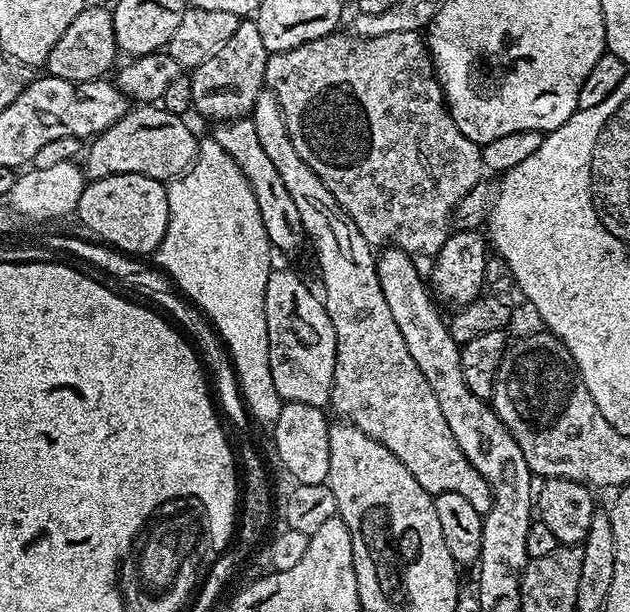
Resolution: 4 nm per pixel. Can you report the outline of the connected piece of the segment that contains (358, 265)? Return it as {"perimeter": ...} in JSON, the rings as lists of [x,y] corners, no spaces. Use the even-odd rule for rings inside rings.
{"perimeter":[[[269,88],[263,89],[256,96],[256,104],[248,117],[255,125],[261,147],[267,152],[276,171],[280,172],[281,179],[300,212],[309,245],[314,245],[314,254],[318,257],[318,270],[322,273],[320,294],[336,332],[336,372],[330,393],[332,410],[338,413],[339,419],[351,422],[360,428],[360,432],[384,444],[384,448],[388,448],[388,452],[392,452],[392,456],[396,456],[396,460],[400,460],[400,464],[404,464],[404,468],[416,476],[416,484],[420,484],[420,488],[427,490],[430,495],[457,492],[472,503],[476,512],[486,515],[492,508],[492,492],[484,476],[480,476],[480,472],[468,464],[464,452],[460,452],[460,444],[456,444],[456,436],[452,436],[440,413],[440,404],[436,404],[436,392],[432,392],[428,380],[424,380],[424,372],[416,368],[416,360],[412,360],[408,353],[408,344],[404,344],[404,336],[400,336],[400,328],[396,328],[396,320],[392,320],[388,300],[384,300],[384,292],[380,292],[378,263],[372,245],[360,234],[360,228],[352,224],[352,216],[344,212],[340,200],[328,192],[324,180],[320,180],[320,176],[316,176],[316,172],[312,172],[312,168],[300,160],[300,152],[296,152],[292,136],[288,134],[284,112]]]}

